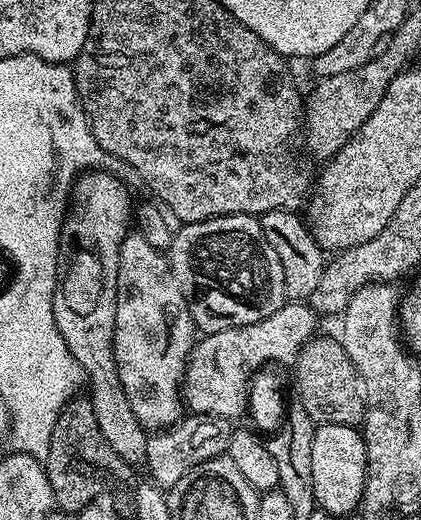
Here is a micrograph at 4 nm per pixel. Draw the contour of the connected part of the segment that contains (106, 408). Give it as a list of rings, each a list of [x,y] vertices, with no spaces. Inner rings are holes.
[[[90,169],[77,176],[65,220],[61,223],[61,253],[57,292],[52,297],[55,325],[79,361],[87,380],[87,398],[95,409],[95,421],[115,449],[130,465],[145,462],[149,435],[135,417],[119,381],[113,352],[115,313],[117,312],[117,266],[121,240],[127,234],[125,222],[131,219],[129,191],[105,169]]]

